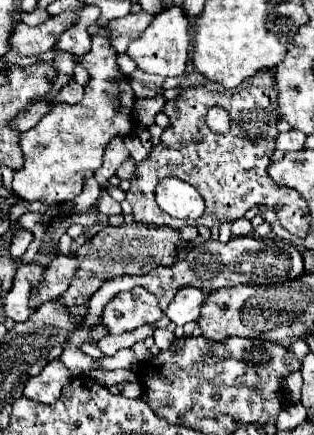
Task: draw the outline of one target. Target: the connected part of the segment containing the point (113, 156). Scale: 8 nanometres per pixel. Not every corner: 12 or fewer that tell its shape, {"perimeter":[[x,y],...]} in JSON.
{"perimeter":[[112,138],[104,150],[104,162],[94,172],[100,188],[128,160],[124,138]]}

